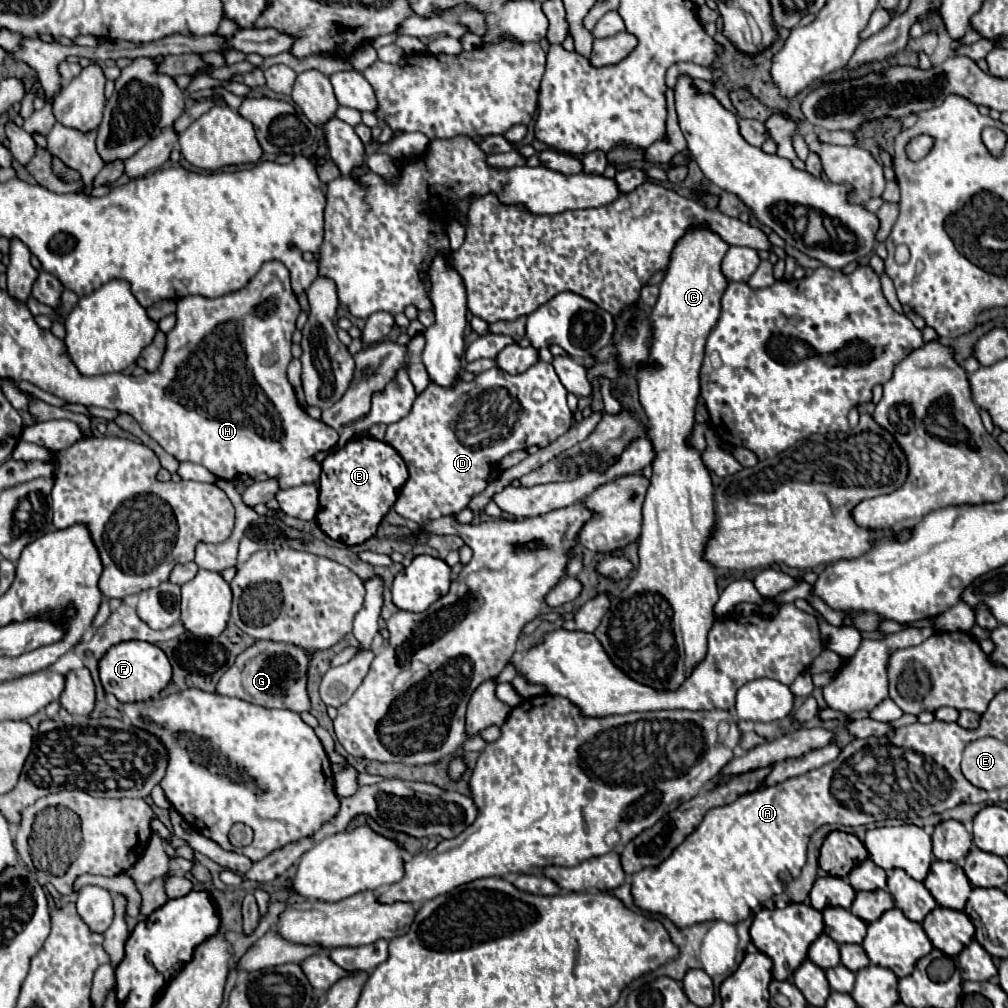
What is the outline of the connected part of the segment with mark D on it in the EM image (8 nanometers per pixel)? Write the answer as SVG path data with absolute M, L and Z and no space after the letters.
M537 361L519 375L509 375L499 367L493 367L479 373L473 381L463 381L457 377L457 383L451 387L441 387L431 381L427 389L417 395L409 415L397 423L391 423L383 439L401 455L409 469L409 479L401 487L393 509L413 523L425 523L443 515L459 513L473 495L485 489L485 475L491 465L499 463L511 451L527 449L531 445L547 447L569 431L569 421L571 411L567 405L567 389L561 385L557 373L553 373L553 365L543 361Z

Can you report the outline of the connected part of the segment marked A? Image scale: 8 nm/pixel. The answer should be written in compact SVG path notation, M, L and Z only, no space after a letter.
M819 767L819 769L809 771L809 773L805 773L805 775L791 777L791 779L787 779L787 781L783 781L783 783L777 783L777 785L763 787L763 789L757 789L757 791L753 791L753 793L741 795L741 797L737 797L737 799L735 799L733 803L729 803L729 805L709 809L709 813L705 815L703 823L701 823L701 825L699 825L699 827L697 827L697 829L695 829L695 831L693 831L693 833L685 839L685 843L683 843L683 845L679 845L679 847L673 851L673 855L671 855L667 861L663 861L659 867L653 867L653 869L643 869L643 871L633 873L633 889L631 889L631 893L633 893L635 905L637 905L637 907L641 907L641 909L645 909L645 911L651 911L651 913L661 913L661 915L669 917L669 919L671 919L677 927L689 927L689 925L695 925L695 923L705 923L705 921L713 921L713 919L723 919L723 921L729 921L729 923L738 923L743 921L743 919L747 919L747 911L752 913L755 908L753 905L759 906L763 902L767 901L767 899L771 899L773 895L783 893L785 885L787 885L789 881L793 881L793 879L797 879L797 877L801 875L801 869L803 869L803 865L805 865L805 855L807 855L807 841L809 841L811 833L815 833L821 825L845 825L845 827L859 827L859 825L867 825L867 823L875 821L875 817L873 817L873 815L867 815L867 813L861 813L861 811L849 811L847 807L843 807L843 805L835 799L835 795L833 795L831 791L823 789L823 787L831 787L831 783L829 783L829 785L825 785L823 781L825 781L825 779L823 779L823 767Z

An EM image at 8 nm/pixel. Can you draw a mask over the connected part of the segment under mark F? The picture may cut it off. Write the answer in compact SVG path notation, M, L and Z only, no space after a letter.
M125 641L113 645L99 661L99 677L107 695L115 695L121 703L147 701L161 693L161 689L171 681L171 663L167 655L157 649L157 645L145 641Z

